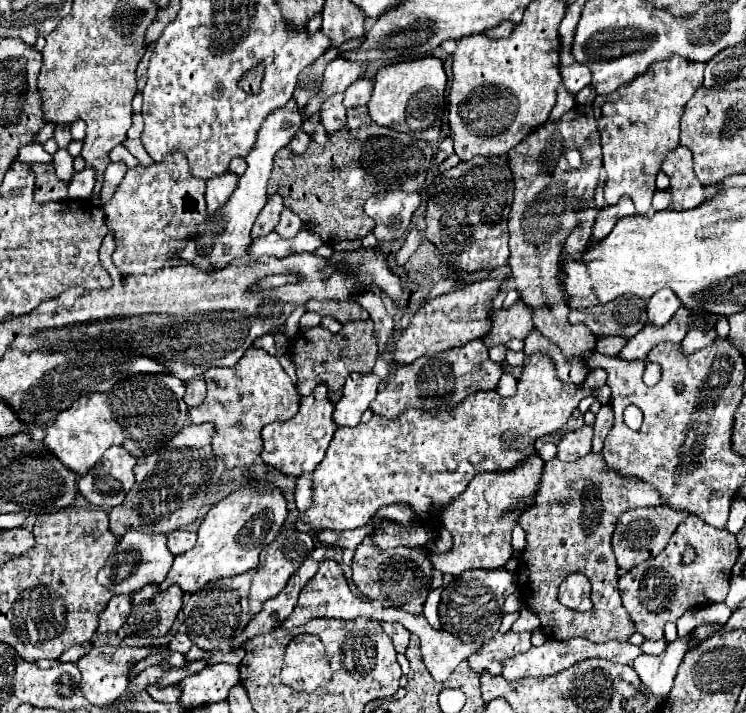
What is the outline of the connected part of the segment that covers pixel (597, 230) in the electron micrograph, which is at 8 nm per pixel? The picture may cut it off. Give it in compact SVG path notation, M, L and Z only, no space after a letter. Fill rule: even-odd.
M602 208L592 228L592 240L602 240L604 236L608 236L608 232L612 232L616 222L618 222L618 216L612 212L612 208Z

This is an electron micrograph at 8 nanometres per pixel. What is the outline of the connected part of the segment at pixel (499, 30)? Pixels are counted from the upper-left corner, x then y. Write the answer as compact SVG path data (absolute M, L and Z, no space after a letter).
M502 22L494 28L488 28L488 32L484 32L488 38L508 38L514 30L514 24L512 22Z

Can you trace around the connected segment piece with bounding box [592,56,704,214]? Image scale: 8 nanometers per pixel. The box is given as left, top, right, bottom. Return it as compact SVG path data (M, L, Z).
M672 56L668 64L656 64L648 76L640 76L640 80L634 80L628 88L620 88L620 92L612 92L612 96L596 96L592 108L602 136L604 170L608 172L604 186L606 204L612 206L620 196L630 196L638 214L650 210L660 160L678 146L684 104L702 86L702 74L704 64L688 64L688 60Z

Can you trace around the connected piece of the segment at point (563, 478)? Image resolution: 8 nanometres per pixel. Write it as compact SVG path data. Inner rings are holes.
M590 452L588 456L576 462L562 462L556 458L546 462L544 472L542 472L540 490L536 492L534 504L518 520L518 524L526 532L526 550L516 570L516 584L518 584L522 604L540 618L540 630L548 638L570 640L572 636L580 636L596 644L602 644L608 640L626 642L628 636L632 636L632 620L624 612L620 592L618 592L618 568L616 568L616 558L610 546L610 538L612 538L618 518L626 510L636 508L636 506L664 506L664 504L666 504L664 498L654 486L644 484L642 480L636 480L636 478L626 478L626 476L620 476L618 472L612 472L612 468L604 464L602 454ZM572 572L584 574L591 582L593 608L590 612L570 610L562 606L556 598L562 580Z

